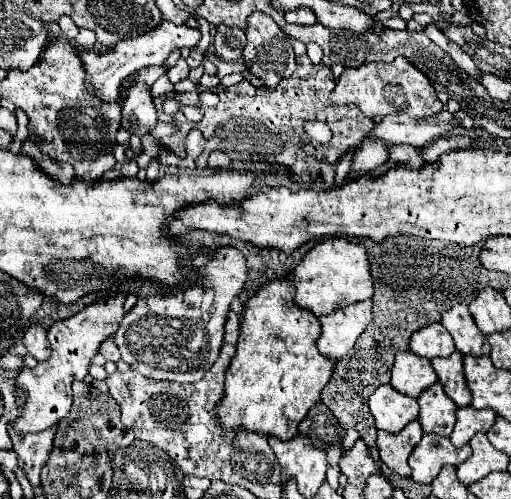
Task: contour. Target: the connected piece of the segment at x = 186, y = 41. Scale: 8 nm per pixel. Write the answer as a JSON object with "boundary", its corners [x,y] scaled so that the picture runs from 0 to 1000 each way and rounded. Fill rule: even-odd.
{"boundary":[[[317,42],[305,58],[266,74],[266,78],[247,78],[231,90],[223,90],[219,98],[204,102],[204,106],[184,106],[184,102],[164,102],[157,106],[164,138],[168,138],[168,170],[172,182],[188,186],[200,202],[223,202],[231,194],[235,170],[239,162],[266,146],[278,134],[294,134],[294,130],[321,130],[325,114],[333,110],[333,102],[341,98],[380,98],[391,82],[391,62],[368,54],[364,46],[356,50],[341,50],[333,42]]]}

